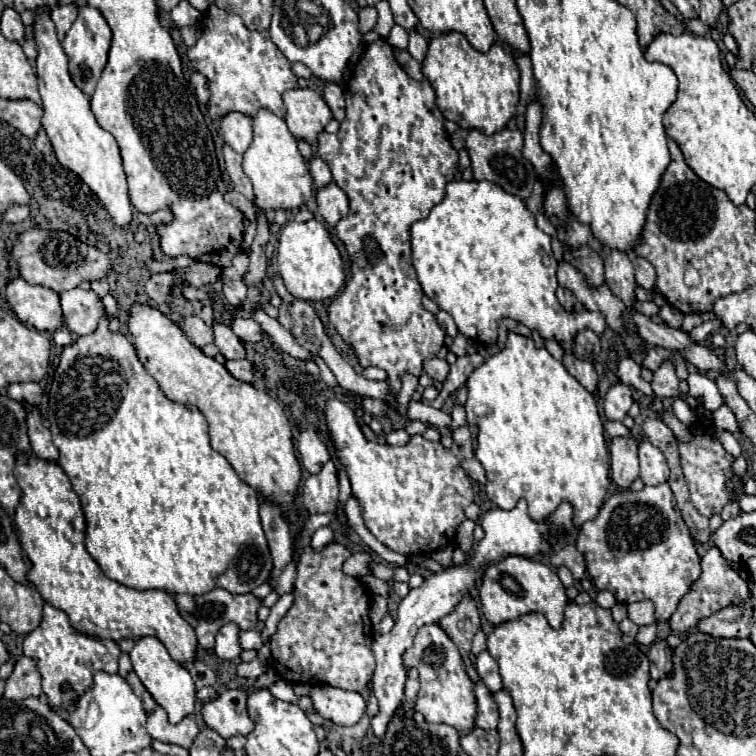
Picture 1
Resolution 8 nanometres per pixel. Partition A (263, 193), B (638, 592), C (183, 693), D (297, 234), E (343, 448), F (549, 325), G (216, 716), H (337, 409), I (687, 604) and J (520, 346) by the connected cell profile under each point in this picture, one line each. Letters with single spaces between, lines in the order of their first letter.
A
B
C
D
E H
F
G
I
J

